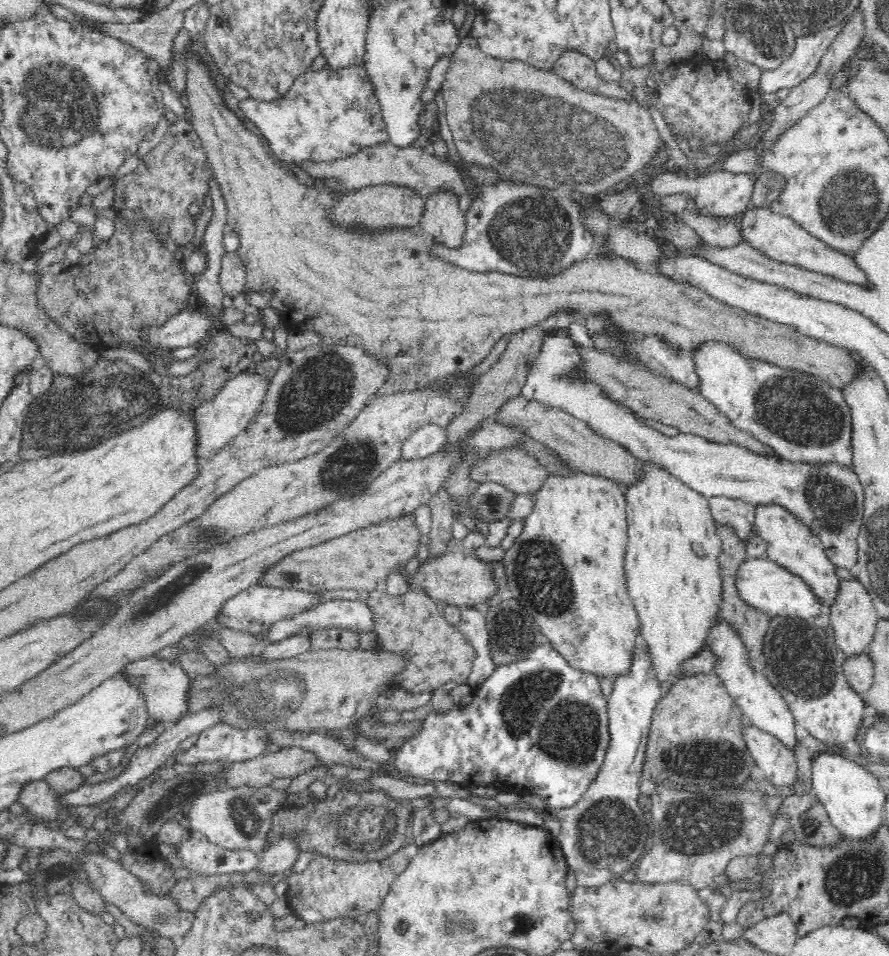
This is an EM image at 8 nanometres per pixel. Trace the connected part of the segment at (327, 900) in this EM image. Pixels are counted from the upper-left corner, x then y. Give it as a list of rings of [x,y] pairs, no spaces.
[[[414,843],[404,846],[404,850],[398,850],[384,862],[352,865],[348,862],[332,862],[330,858],[313,858],[302,873],[286,876],[289,884],[286,899],[301,922],[320,921],[339,914],[356,917],[359,914],[377,912],[388,897],[392,883],[408,868],[418,850],[419,846]]]

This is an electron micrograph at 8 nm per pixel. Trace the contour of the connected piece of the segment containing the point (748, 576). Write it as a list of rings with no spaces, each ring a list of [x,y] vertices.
[[[768,556],[762,559],[749,559],[743,568],[740,568],[738,586],[742,598],[759,610],[766,612],[768,617],[780,615],[814,620],[826,606],[824,600],[812,590],[804,578],[781,567]]]

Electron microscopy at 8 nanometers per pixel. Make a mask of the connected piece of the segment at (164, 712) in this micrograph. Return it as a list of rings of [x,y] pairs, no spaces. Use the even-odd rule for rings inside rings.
[[[154,653],[126,662],[118,675],[140,695],[149,716],[158,717],[160,721],[169,724],[170,720],[178,720],[179,712],[183,709],[184,690],[188,688],[188,676],[180,665],[163,658],[160,653]]]

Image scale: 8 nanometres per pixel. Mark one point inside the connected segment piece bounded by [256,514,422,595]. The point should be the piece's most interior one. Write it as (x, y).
(360, 559)

